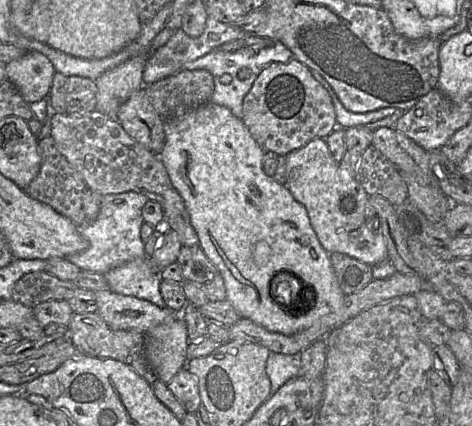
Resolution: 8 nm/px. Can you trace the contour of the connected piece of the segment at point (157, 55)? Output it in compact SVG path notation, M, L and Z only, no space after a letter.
M209 16L206 21L206 27L199 37L190 37L180 28L175 31L163 46L149 55L143 72L144 86L155 83L184 70L184 64L194 61L212 52L214 49L218 49L227 42L245 39L251 35L251 33L244 31L236 24L223 23Z

